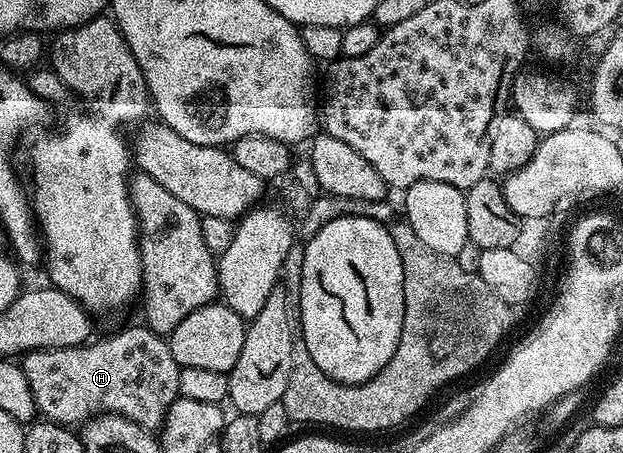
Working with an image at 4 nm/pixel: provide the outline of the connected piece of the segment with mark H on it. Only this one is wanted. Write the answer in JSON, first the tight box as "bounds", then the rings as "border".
{"bounds":[20,324,180,432],"border":[[[145,324],[130,326],[127,330],[118,330],[115,334],[110,334],[107,338],[100,339],[99,342],[91,340],[84,346],[69,346],[68,348],[56,348],[55,350],[31,350],[30,353],[21,355],[20,365],[24,376],[28,376],[28,388],[32,388],[32,396],[38,405],[38,414],[43,419],[59,422],[62,426],[69,426],[71,428],[81,427],[88,419],[107,413],[124,416],[128,420],[140,424],[145,430],[154,432],[166,421],[166,413],[170,405],[180,397],[178,392],[180,388],[180,368],[176,364],[176,356],[172,356],[170,343],[163,335],[158,334]]]}

